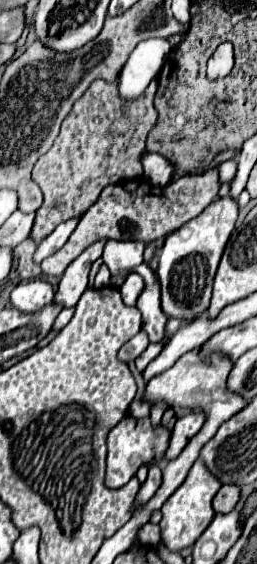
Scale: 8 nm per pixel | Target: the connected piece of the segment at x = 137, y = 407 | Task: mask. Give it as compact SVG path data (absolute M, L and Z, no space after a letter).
M135 400L135 402L131 402L131 406L129 406L129 414L131 414L133 418L137 418L137 420L147 418L149 412L151 412L151 406L147 406L143 400Z

